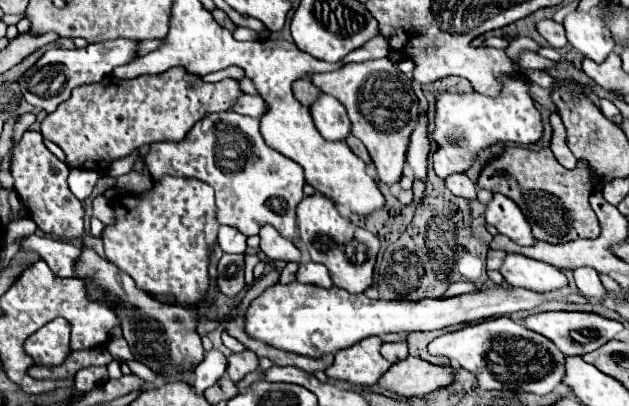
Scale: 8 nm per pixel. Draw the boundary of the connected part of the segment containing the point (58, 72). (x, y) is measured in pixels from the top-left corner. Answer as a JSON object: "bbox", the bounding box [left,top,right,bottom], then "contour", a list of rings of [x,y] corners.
{"bbox":[18,39,138,113],"contour":[[[114,39],[114,41],[106,41],[106,43],[94,43],[84,49],[72,49],[72,51],[60,49],[60,47],[48,49],[26,71],[26,75],[20,75],[18,85],[20,85],[22,97],[26,99],[26,103],[50,113],[50,111],[54,111],[54,107],[58,107],[62,101],[66,101],[70,97],[74,87],[98,83],[98,81],[102,81],[102,77],[110,75],[114,67],[126,65],[132,59],[136,59],[136,47],[138,47],[138,43],[134,43],[130,39]]]}

